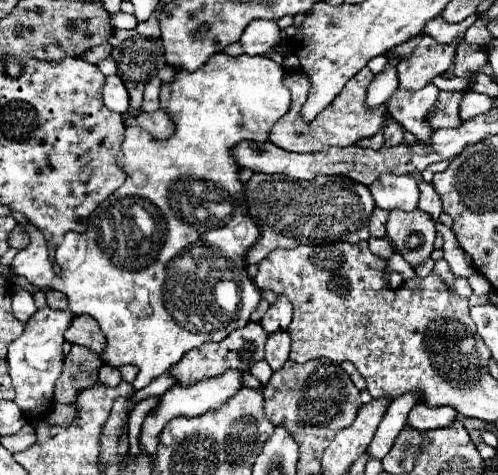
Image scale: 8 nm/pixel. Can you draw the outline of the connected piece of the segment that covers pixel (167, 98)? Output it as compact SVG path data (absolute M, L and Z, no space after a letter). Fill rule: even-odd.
M218 52L214 54L214 58L210 58L210 62L206 62L202 68L198 68L196 72L190 72L186 74L186 70L180 70L176 72L174 80L168 82L168 84L162 84L162 90L160 90L160 104L162 104L162 110L174 120L176 124L176 132L166 138L166 140L154 140L150 138L150 134L146 134L142 128L126 128L126 138L122 142L122 152L124 152L124 158L122 158L122 166L128 174L126 182L112 194L108 196L90 216L90 224L88 224L88 230L86 232L68 232L64 236L64 242L60 246L56 246L54 250L48 248L48 242L44 238L44 234L32 226L30 222L26 222L22 216L14 216L20 224L24 224L24 230L30 234L30 244L20 250L12 262L12 272L18 274L18 276L24 276L28 278L30 284L38 286L38 288L52 288L52 290L58 290L62 294L68 296L68 308L72 314L90 314L98 324L100 324L100 330L104 332L106 340L108 340L108 346L102 354L102 360L110 366L122 366L122 364L134 364L138 366L138 376L134 380L134 386L136 390L142 390L146 388L154 378L166 374L188 350L192 348L200 348L202 344L206 342L222 342L230 332L238 330L238 328L244 328L248 322L250 322L250 314L258 308L258 302L262 298L260 290L254 286L252 278L248 276L246 272L246 252L258 242L260 238L260 230L258 226L250 220L246 208L244 208L244 202L236 198L234 194L234 184L240 182L238 180L238 164L236 160L230 156L230 150L232 146L236 146L240 140L254 140L254 142L266 142L268 140L268 132L270 128L274 126L274 122L278 118L282 118L286 114L286 110L290 108L290 92L286 90L286 86L282 84L282 76L284 76L284 70L282 66L278 66L272 58L268 56L248 56L248 54L240 54L240 56L228 56L224 52ZM134 174L142 174L140 182L136 182L136 176ZM222 280L230 280L238 286L238 296L240 296L240 302L234 310L224 310L220 308L220 304L216 302L214 298L214 288L218 282Z

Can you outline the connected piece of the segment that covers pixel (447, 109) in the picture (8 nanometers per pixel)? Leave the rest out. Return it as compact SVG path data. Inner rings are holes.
M468 88L458 90L458 92L440 92L438 96L438 114L434 114L434 118L430 118L430 122L434 122L434 128L450 128L450 126L458 126L460 120L460 102L466 96Z

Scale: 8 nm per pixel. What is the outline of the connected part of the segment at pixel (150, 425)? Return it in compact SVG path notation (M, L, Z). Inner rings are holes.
M228 370L228 372L224 372L224 374L218 376L218 378L210 378L210 380L198 382L198 384L194 384L194 386L190 386L190 388L172 386L172 388L160 398L158 408L156 408L152 414L146 416L146 420L144 420L144 424L142 424L142 432L140 432L140 446L142 446L146 452L154 454L154 452L156 452L156 446L158 446L158 434L160 434L160 430L164 428L164 424L166 424L168 420L172 420L174 416L188 416L188 418L192 418L192 416L200 416L200 414L210 412L210 410L218 410L218 408L220 408L222 404L226 404L232 396L236 396L238 390L244 388L244 384L242 384L242 374L244 374L244 370Z

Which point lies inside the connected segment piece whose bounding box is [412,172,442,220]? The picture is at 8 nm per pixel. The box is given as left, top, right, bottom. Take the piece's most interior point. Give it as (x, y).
(429, 201)

